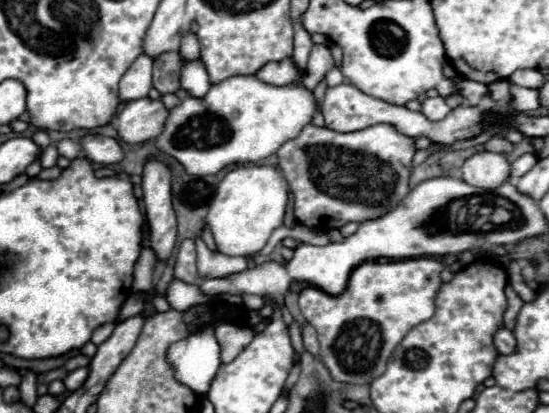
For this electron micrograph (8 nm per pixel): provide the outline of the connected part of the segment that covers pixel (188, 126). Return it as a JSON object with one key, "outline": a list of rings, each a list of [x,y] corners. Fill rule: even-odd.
{"outline":[[[233,76],[213,84],[205,98],[185,98],[169,112],[157,146],[177,158],[193,176],[217,174],[221,168],[241,162],[259,162],[275,154],[287,140],[313,120],[319,102],[301,82],[273,86],[255,76]]]}

